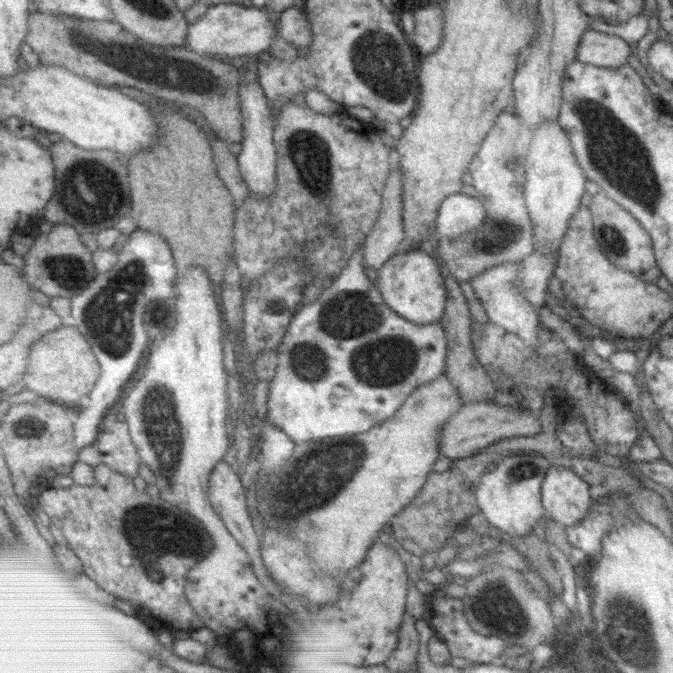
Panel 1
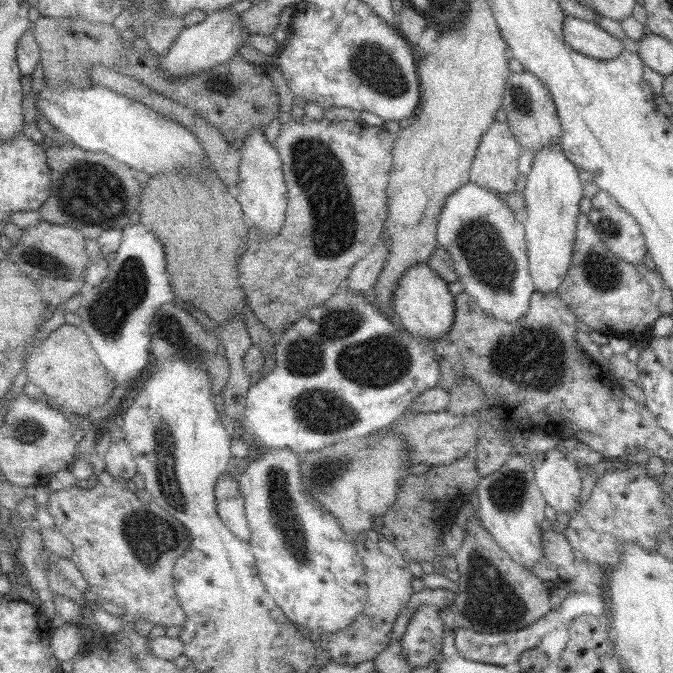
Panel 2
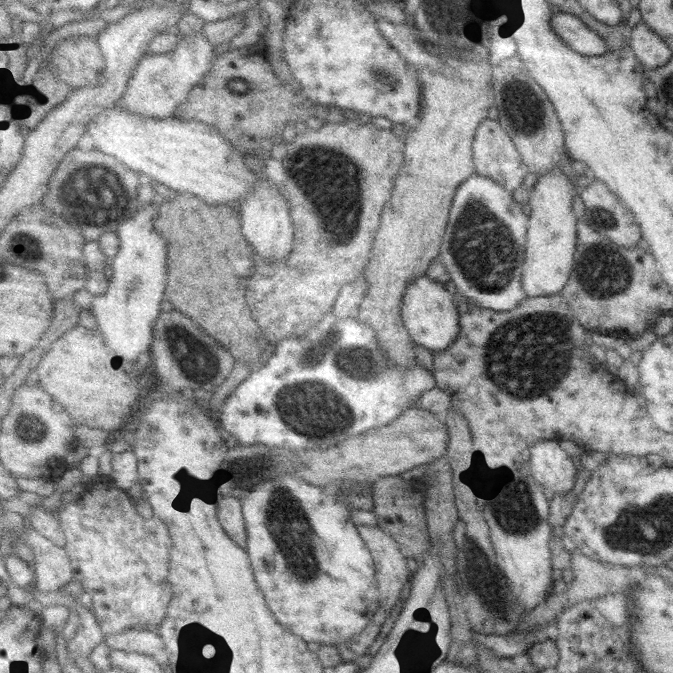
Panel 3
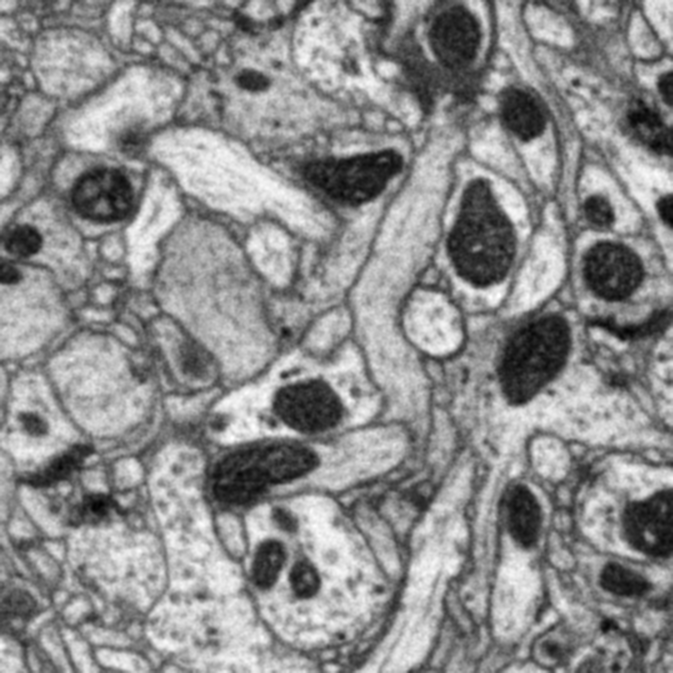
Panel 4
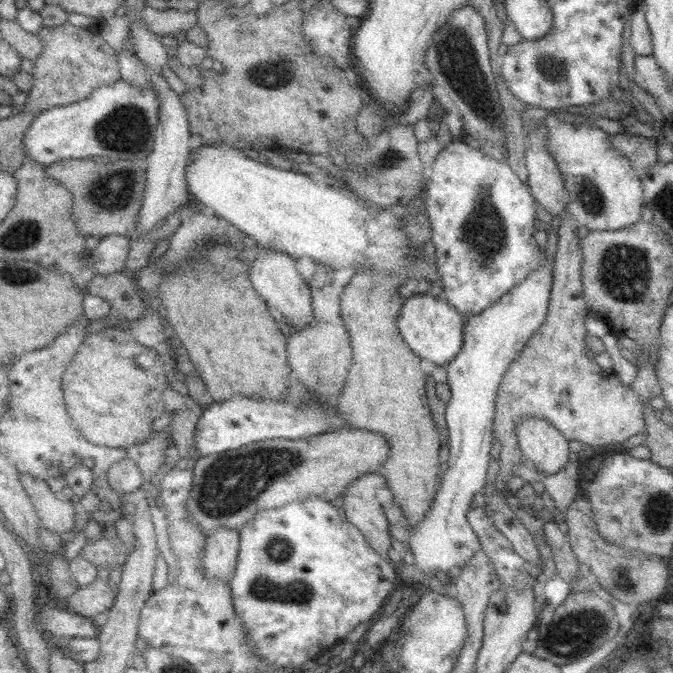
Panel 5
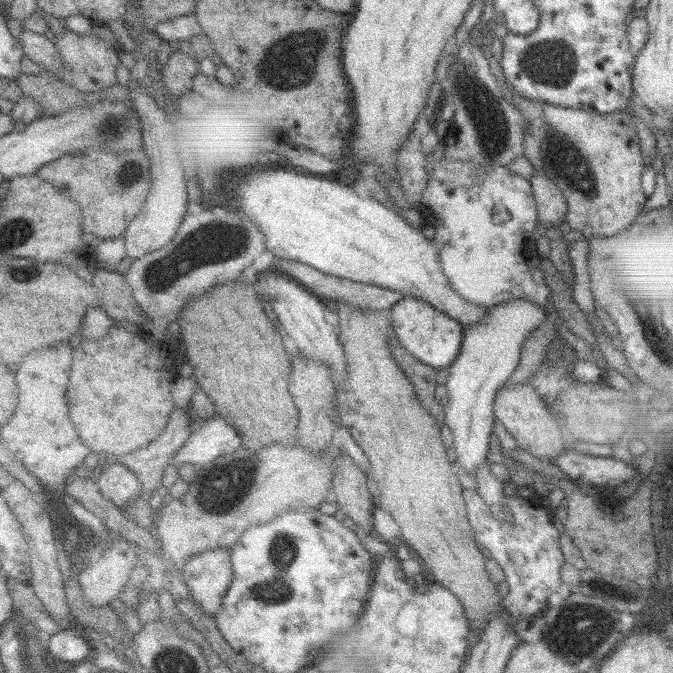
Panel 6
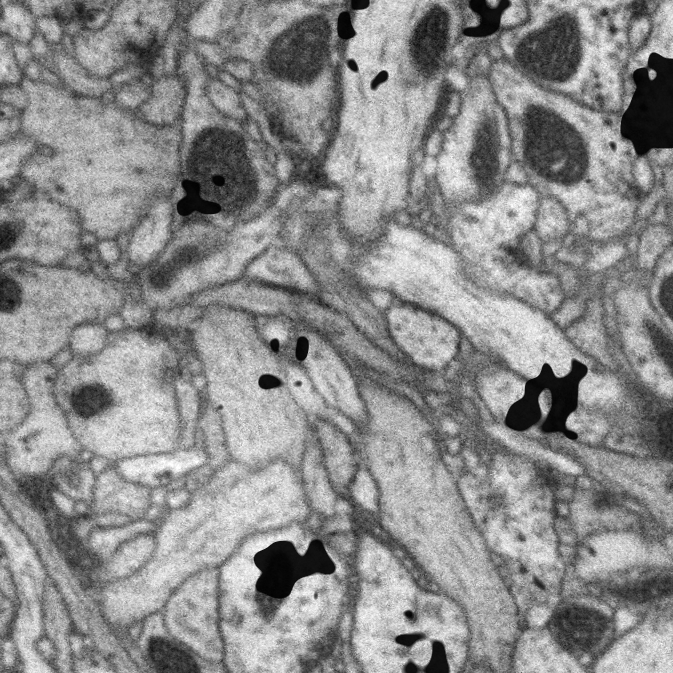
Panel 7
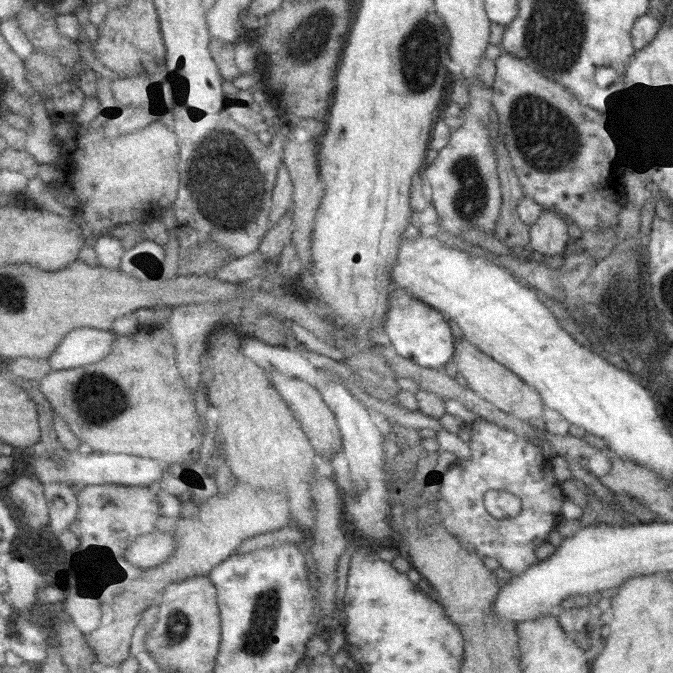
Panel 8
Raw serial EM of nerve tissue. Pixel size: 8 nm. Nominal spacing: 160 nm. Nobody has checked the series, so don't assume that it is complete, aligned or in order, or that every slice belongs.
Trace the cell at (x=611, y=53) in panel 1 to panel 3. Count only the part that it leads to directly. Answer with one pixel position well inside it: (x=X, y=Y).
(x=587, y=43)

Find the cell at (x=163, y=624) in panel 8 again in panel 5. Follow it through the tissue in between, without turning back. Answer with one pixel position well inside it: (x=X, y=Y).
(x=221, y=561)

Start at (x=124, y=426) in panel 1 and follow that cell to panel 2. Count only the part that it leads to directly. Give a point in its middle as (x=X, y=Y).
(x=121, y=462)

